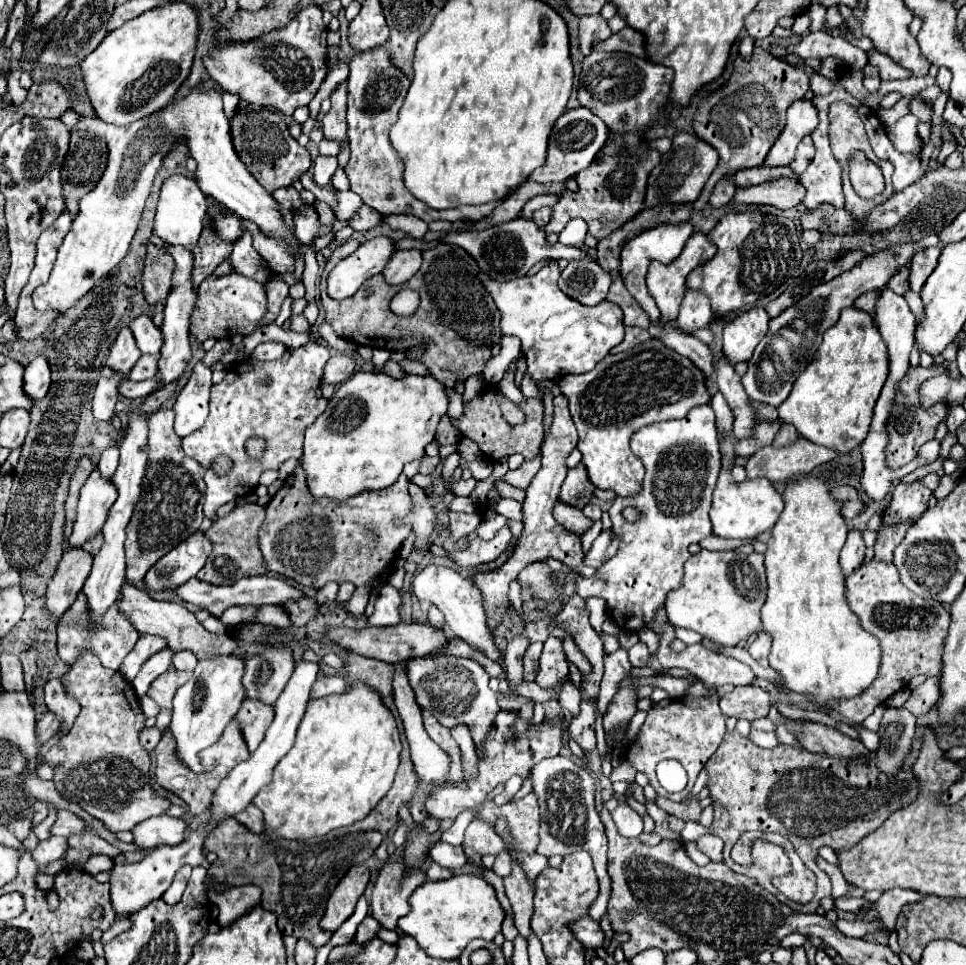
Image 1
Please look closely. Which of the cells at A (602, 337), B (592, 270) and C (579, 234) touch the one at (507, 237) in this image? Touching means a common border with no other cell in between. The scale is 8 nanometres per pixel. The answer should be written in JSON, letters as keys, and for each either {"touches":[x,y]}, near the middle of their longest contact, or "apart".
{"A":{"touches":[508,279]},"B":{"touches":[583,260]},"C":{"touches":[572,245]}}

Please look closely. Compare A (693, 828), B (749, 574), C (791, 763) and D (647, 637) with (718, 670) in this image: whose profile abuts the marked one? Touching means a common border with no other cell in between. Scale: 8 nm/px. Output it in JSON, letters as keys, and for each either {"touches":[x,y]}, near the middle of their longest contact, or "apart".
{"A":"apart","B":{"touches":[672,624]},"C":"apart","D":{"touches":[658,645]}}

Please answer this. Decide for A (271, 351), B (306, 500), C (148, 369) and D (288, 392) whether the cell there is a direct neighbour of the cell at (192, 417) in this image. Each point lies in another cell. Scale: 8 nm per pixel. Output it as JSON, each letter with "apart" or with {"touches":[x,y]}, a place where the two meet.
{"A":"apart","B":"apart","C":"apart","D":{"touches":[206,416]}}

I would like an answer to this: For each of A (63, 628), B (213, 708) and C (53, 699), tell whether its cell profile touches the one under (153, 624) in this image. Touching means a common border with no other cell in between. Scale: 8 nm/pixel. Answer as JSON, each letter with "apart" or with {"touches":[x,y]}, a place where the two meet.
{"A":{"touches":[128,617]},"B":{"touches":[215,655]},"C":"apart"}

